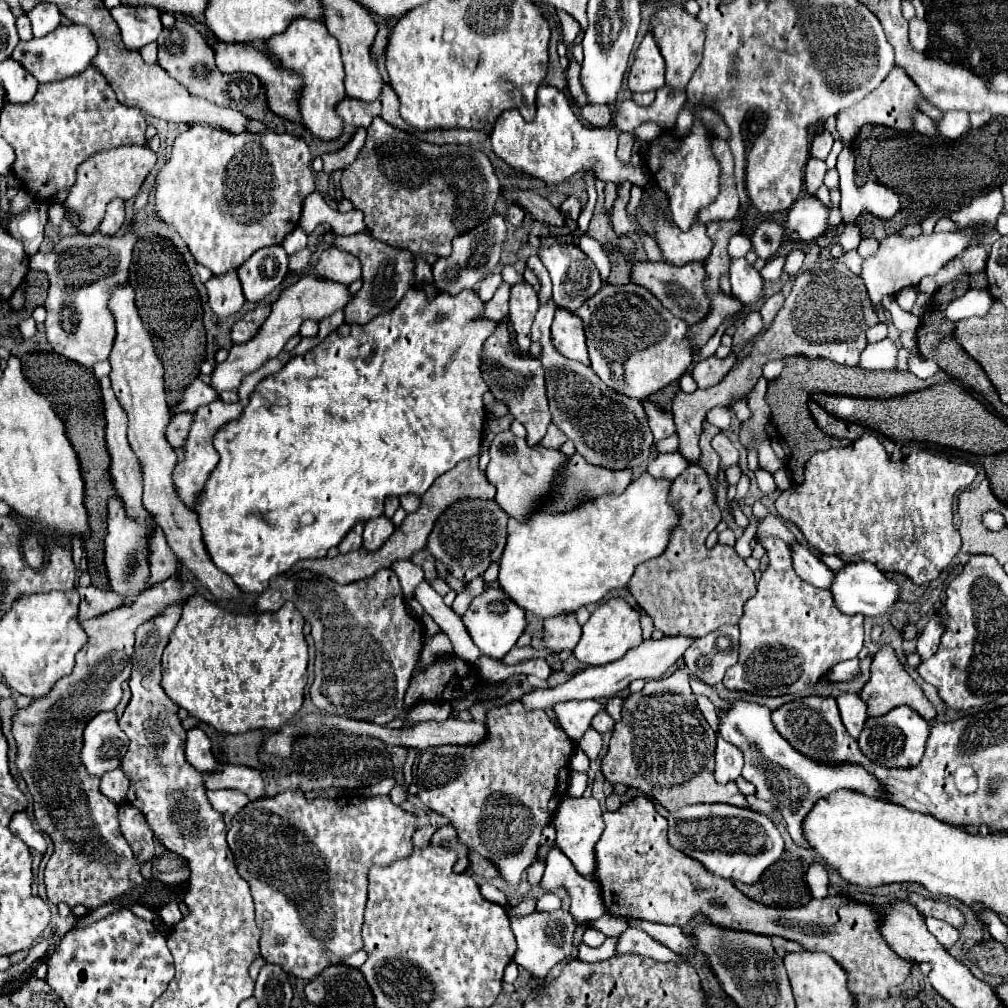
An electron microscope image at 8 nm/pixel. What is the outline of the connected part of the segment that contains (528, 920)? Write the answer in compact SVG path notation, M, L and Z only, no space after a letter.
M561 909L549 913L533 911L525 917L511 917L511 929L517 937L517 951L515 951L517 965L525 967L537 981L545 979L553 965L571 957L571 939L577 927L579 927L577 919Z

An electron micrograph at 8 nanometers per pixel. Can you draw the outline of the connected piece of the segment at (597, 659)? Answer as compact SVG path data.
M609 599L607 603L599 605L589 621L583 625L583 635L573 649L573 655L585 665L605 665L615 659L621 659L629 649L637 647L643 641L641 637L641 623L639 613L629 607L623 599Z

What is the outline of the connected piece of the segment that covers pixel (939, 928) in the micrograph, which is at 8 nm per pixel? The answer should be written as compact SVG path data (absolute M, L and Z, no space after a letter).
M925 917L925 923L927 923L927 929L937 937L937 941L949 949L951 945L955 945L955 941L959 939L959 933L955 927L951 927L949 923L941 921L941 919L935 919L935 917Z

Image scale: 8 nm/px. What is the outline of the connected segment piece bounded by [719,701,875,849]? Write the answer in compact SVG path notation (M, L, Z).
M737 701L731 705L727 713L719 711L719 719L719 735L735 743L745 755L743 777L757 787L759 799L771 801L777 807L777 811L783 813L793 841L803 849L809 849L809 843L803 835L803 821L817 799L837 789L861 791L871 797L875 793L875 779L871 779L871 775L867 775L863 767L839 767L839 771L835 771L835 767L819 767L817 763L811 763L811 759L803 759L803 755L799 755L775 731L771 723L771 711L763 705Z

